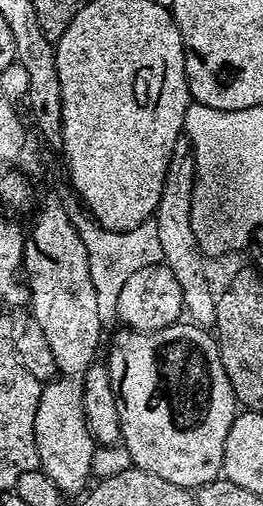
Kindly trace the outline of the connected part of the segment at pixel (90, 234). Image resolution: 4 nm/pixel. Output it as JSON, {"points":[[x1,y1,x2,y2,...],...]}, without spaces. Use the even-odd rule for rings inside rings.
{"points":[[64,183,57,189,56,200,65,209,70,224,85,245,86,257,89,258,90,281,97,292,97,317,100,328,112,330,118,324,117,297,129,277,140,269,163,263,160,238,154,220,147,220,129,231,107,231,101,227,86,211,82,200,76,196,74,188]]}

